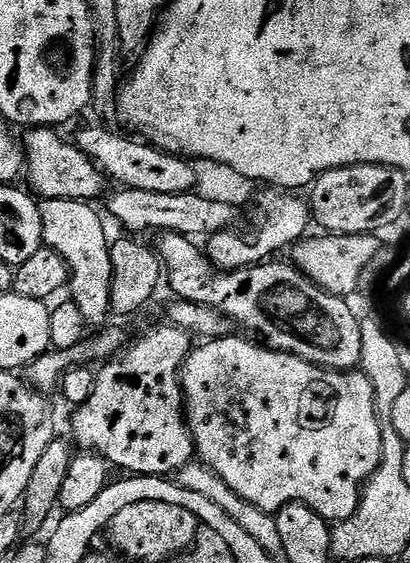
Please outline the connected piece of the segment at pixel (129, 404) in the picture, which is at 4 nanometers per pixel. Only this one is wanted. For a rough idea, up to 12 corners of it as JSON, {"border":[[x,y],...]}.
{"border":[[150,327],[99,367],[72,438],[132,476],[193,461],[180,370]]}

